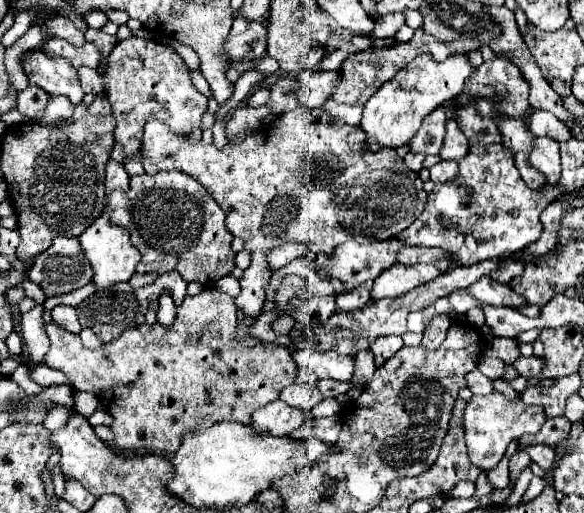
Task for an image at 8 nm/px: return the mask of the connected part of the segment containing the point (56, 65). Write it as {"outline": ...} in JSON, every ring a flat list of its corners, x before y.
{"outline":[[42,49,30,51,30,55,24,59,24,71,30,83,38,85,50,95,66,95,72,103,80,103,84,97,78,73,64,57,46,55]]}

